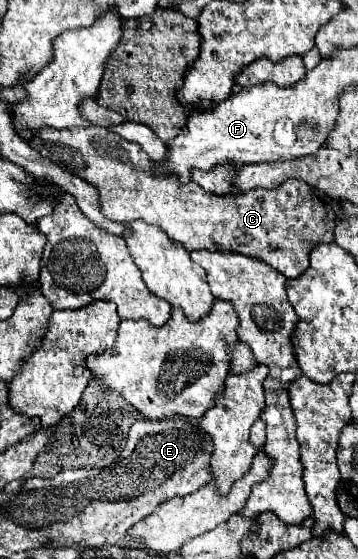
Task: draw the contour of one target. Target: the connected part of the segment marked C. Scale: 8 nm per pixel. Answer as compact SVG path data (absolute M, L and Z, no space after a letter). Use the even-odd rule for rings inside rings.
M41 127L35 129L35 137L31 137L29 147L35 149L41 157L51 159L61 169L85 179L91 183L99 193L99 207L107 219L117 223L129 223L135 219L143 219L147 223L159 225L165 233L185 245L187 251L195 249L209 249L209 251L235 251L243 255L251 255L263 259L277 271L281 271L287 279L295 279L309 267L309 253L315 245L333 243L333 229L335 229L335 213L331 213L331 199L321 195L315 187L301 179L289 179L275 189L253 189L243 193L229 193L217 197L213 193L203 191L195 181L181 183L177 175L157 177L153 171L153 163L149 155L137 147L137 143L125 141L111 129L101 127L81 127L81 129L53 129Z

